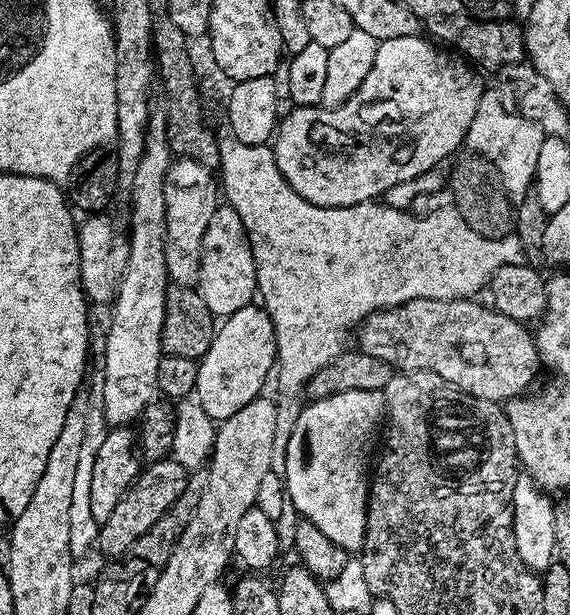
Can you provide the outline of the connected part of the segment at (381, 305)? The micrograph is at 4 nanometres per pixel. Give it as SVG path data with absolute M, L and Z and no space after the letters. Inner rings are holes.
M229 133L224 134L219 139L220 147L220 168L221 174L221 191L225 196L226 202L235 209L241 217L241 222L247 230L248 241L252 247L253 261L256 265L256 285L258 287L258 298L261 300L262 306L265 308L267 316L273 321L273 329L275 330L275 362L277 364L277 379L279 375L279 391L284 395L284 399L278 400L278 409L284 416L294 417L301 410L301 402L299 403L298 395L302 396L307 389L307 383L313 377L313 373L317 373L321 369L325 369L325 365L329 365L336 357L342 355L348 350L349 343L347 338L352 338L353 332L358 328L363 320L371 316L375 311L383 311L387 307L396 307L405 301L413 301L414 299L466 299L474 296L474 291L479 291L488 286L493 277L493 273L497 273L497 269L501 269L507 263L509 265L517 265L518 263L527 263L527 254L523 251L523 245L519 240L519 236L512 233L504 235L501 239L490 239L481 233L477 233L477 229L473 229L465 221L465 217L461 217L461 213L453 205L447 207L439 207L436 211L431 211L428 215L423 215L418 219L417 216L411 215L406 210L398 211L395 208L387 207L382 201L372 201L370 203L358 203L352 207L322 207L321 205L313 205L309 201L305 201L301 197L301 193L297 193L297 189L293 189L293 185L289 185L289 181L285 181L285 177L281 173L281 169L277 169L277 161L275 160L275 152L270 146L250 147L241 141L237 141Z

